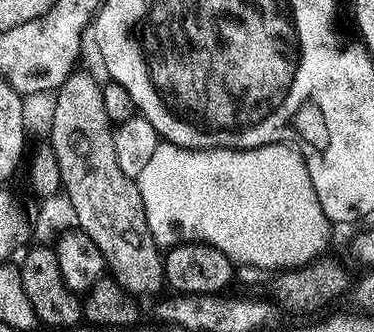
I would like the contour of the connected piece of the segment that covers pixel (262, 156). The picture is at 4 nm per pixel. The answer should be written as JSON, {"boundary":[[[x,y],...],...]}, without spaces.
{"boundary":[[[161,143],[157,147],[157,151],[153,151],[149,163],[141,170],[137,184],[141,203],[147,208],[147,226],[149,231],[154,233],[156,241],[213,245],[240,266],[243,264],[252,265],[255,269],[286,271],[310,265],[322,254],[319,252],[326,247],[327,240],[331,237],[332,226],[328,224],[325,211],[321,211],[321,203],[317,203],[317,191],[313,191],[313,179],[307,177],[307,164],[294,145],[262,145],[256,149],[182,149],[176,145]]]}

